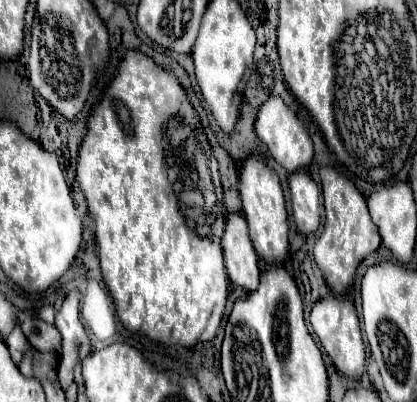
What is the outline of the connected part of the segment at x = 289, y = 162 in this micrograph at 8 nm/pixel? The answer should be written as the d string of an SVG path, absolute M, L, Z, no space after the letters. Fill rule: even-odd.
M268 98L258 112L256 124L254 124L256 136L258 140L268 148L270 156L288 172L296 172L296 170L306 170L312 162L314 156L314 146L312 140L304 128L304 124L296 118L296 114L280 100L280 98Z

